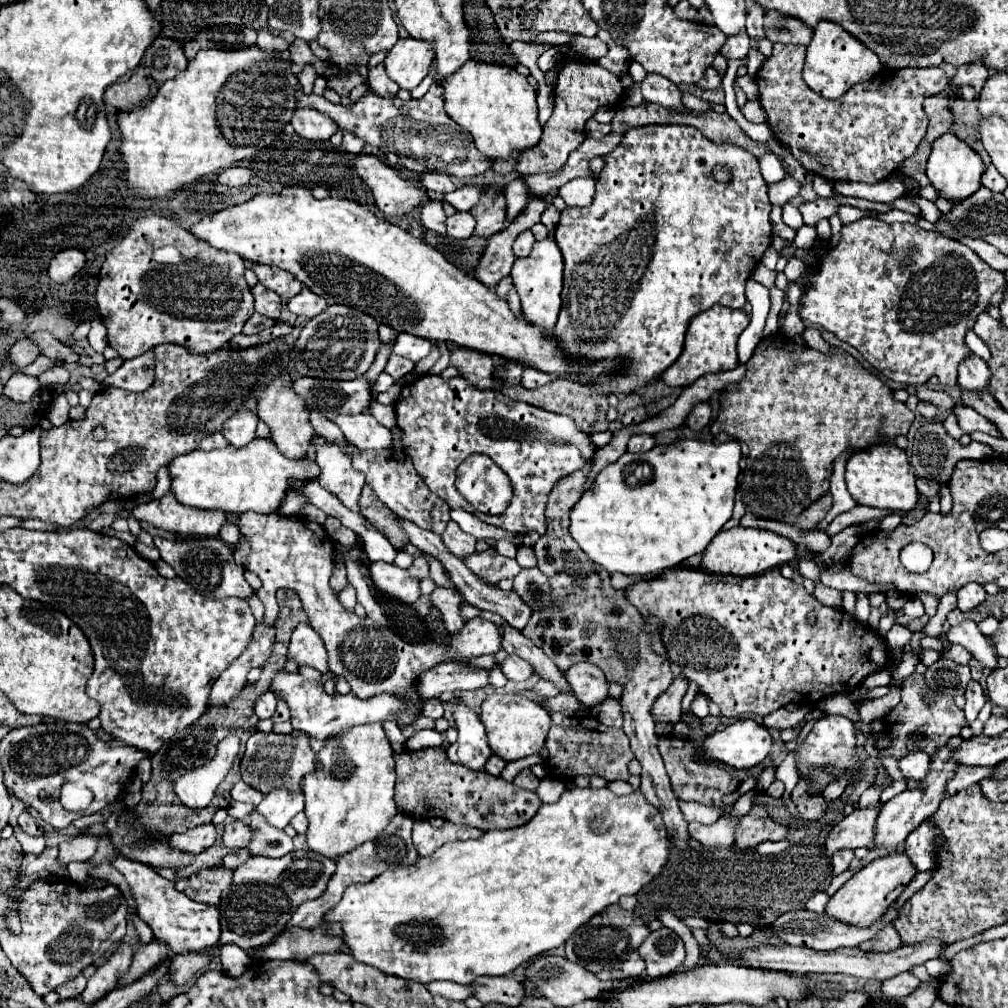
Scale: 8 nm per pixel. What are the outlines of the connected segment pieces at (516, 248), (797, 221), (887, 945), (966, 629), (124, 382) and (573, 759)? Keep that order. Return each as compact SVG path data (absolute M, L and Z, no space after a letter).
M531 231L521 233L521 235L515 239L515 243L513 243L513 253L515 253L515 257L527 257L527 255L531 253L533 243L535 243L535 237L533 237Z
M785 203L785 205L783 205L783 223L785 223L787 227L795 229L795 231L803 225L803 219L801 219L801 215L799 215L799 209L793 207L791 203Z
M889 925L887 929L883 929L883 933L879 933L879 937L865 941L863 945L859 945L863 951L893 951L897 947L901 947L901 937L899 933L893 929L893 925Z
M963 621L961 625L955 625L947 631L947 639L951 643L959 643L965 649L973 653L977 661L981 661L985 667L995 669L997 667L997 657L991 653L991 645L987 645L987 637L979 631L979 627L973 621Z
M147 351L135 359L127 359L115 373L105 377L105 383L125 391L147 391L155 381L155 355Z
M553 713L551 719L553 719L553 723L551 723L551 731L549 731L545 749L547 749L549 769L555 775L581 775L583 773L583 775L601 775L609 781L617 781L617 779L627 781L627 777L629 777L627 763L633 759L633 753L631 753L627 735L621 729L597 731L595 741L579 741L577 735L581 735L581 731L577 731L573 719L569 719L561 713Z

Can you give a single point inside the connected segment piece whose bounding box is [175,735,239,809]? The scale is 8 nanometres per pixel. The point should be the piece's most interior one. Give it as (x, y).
(195, 790)

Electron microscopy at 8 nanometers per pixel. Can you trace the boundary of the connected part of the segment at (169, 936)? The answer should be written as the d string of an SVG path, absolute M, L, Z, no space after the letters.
M113 857L113 867L123 873L131 885L131 891L137 901L137 913L139 917L153 929L153 935L161 941L165 941L173 953L179 953L183 949L187 951L203 951L211 949L219 941L219 911L215 905L201 905L197 901L191 901L185 893L175 891L175 885L161 875L157 875L151 867L133 861L129 857Z

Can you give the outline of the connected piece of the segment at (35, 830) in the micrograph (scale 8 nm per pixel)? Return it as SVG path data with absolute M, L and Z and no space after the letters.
M23 811L17 821L19 821L21 829L23 829L27 835L43 835L43 831L39 829L39 823L29 815L29 811Z

